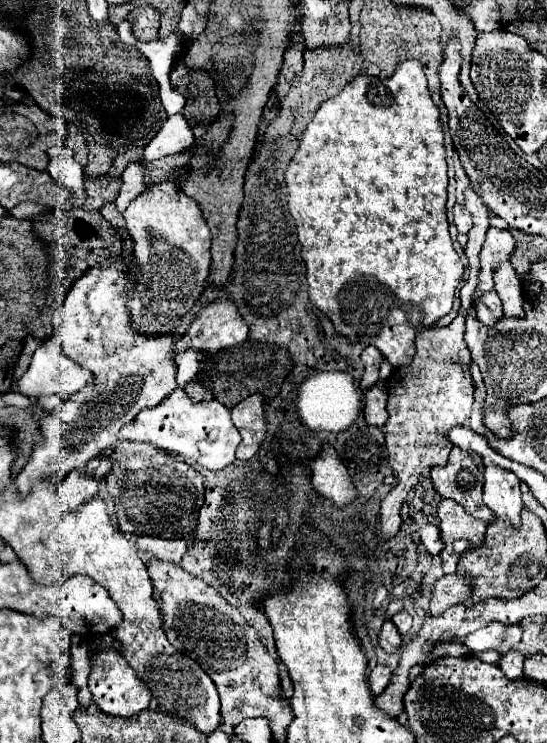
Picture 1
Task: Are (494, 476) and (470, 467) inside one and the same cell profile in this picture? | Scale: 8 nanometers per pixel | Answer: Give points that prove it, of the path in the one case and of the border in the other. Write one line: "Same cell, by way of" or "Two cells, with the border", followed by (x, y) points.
Two cells, with the border (483, 461), (483, 501), (485, 502), (485, 505), (489, 507), (491, 511), (493, 511), (493, 513), (496, 515), (496, 518)

